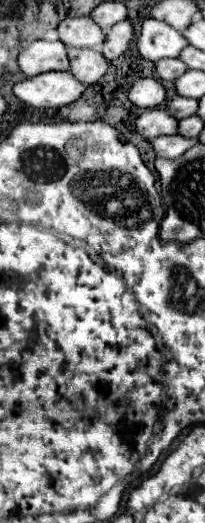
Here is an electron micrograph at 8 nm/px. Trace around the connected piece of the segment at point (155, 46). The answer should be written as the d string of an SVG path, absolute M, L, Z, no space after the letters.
M146 19L142 23L140 37L136 39L136 47L142 59L146 61L160 61L164 57L178 57L180 51L188 45L184 35L166 23L156 19Z

